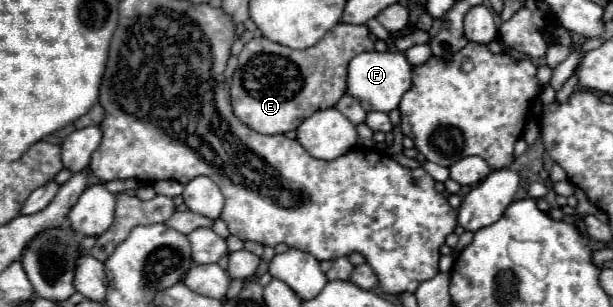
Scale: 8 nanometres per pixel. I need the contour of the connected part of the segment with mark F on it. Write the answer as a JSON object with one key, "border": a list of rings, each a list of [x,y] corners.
{"border":[[[360,53],[356,55],[350,65],[348,65],[348,79],[346,79],[346,93],[350,97],[356,97],[360,105],[364,105],[366,113],[370,111],[382,111],[390,113],[398,109],[398,103],[402,95],[410,89],[412,85],[412,65],[406,61],[404,53]]]}

